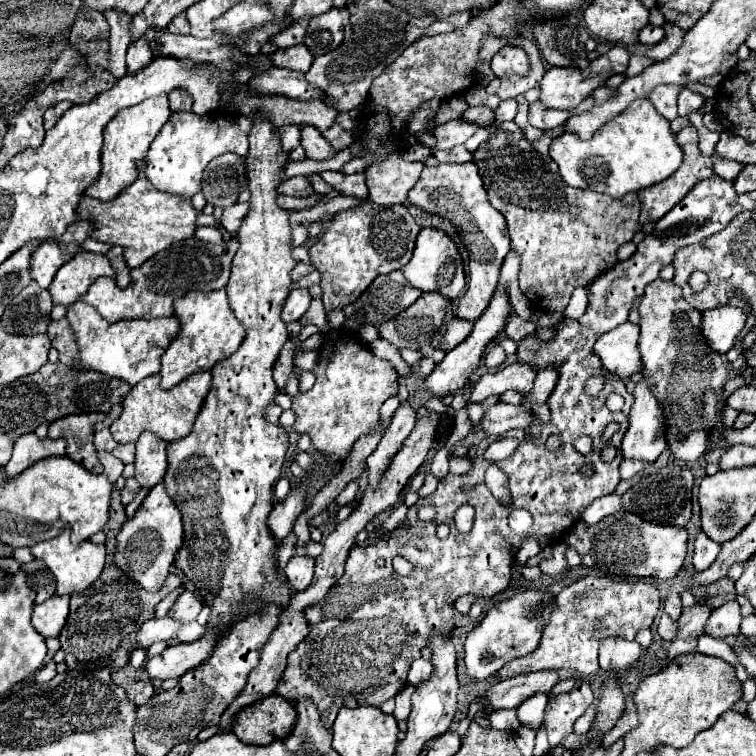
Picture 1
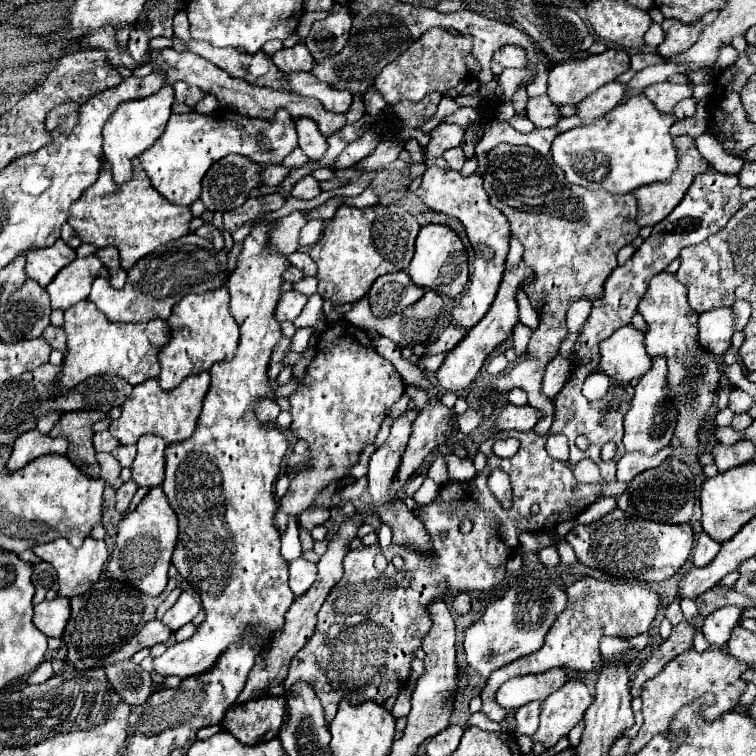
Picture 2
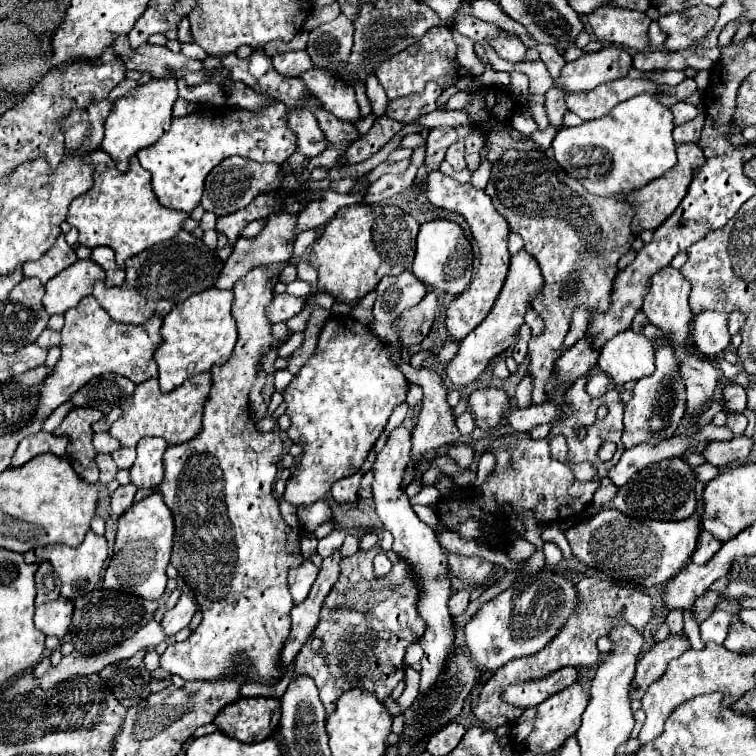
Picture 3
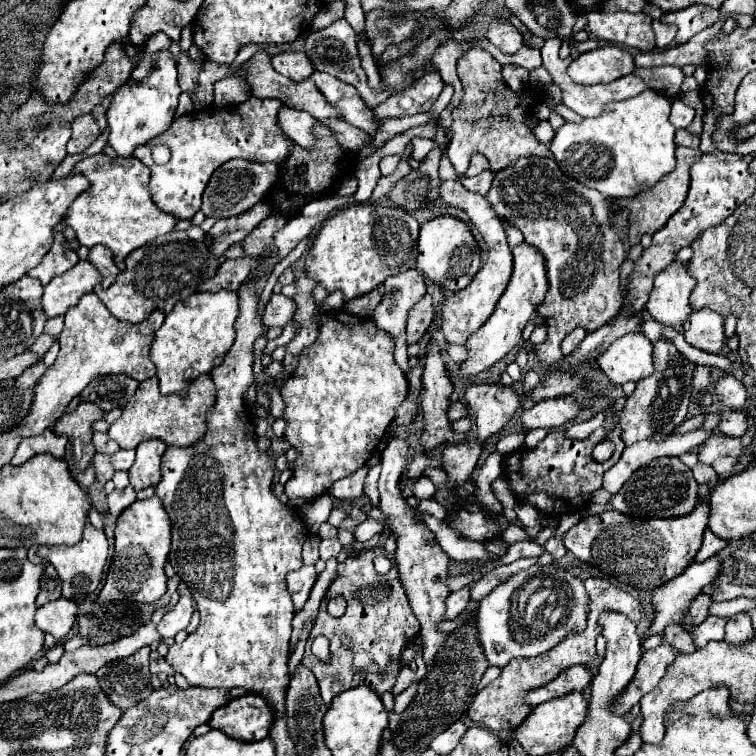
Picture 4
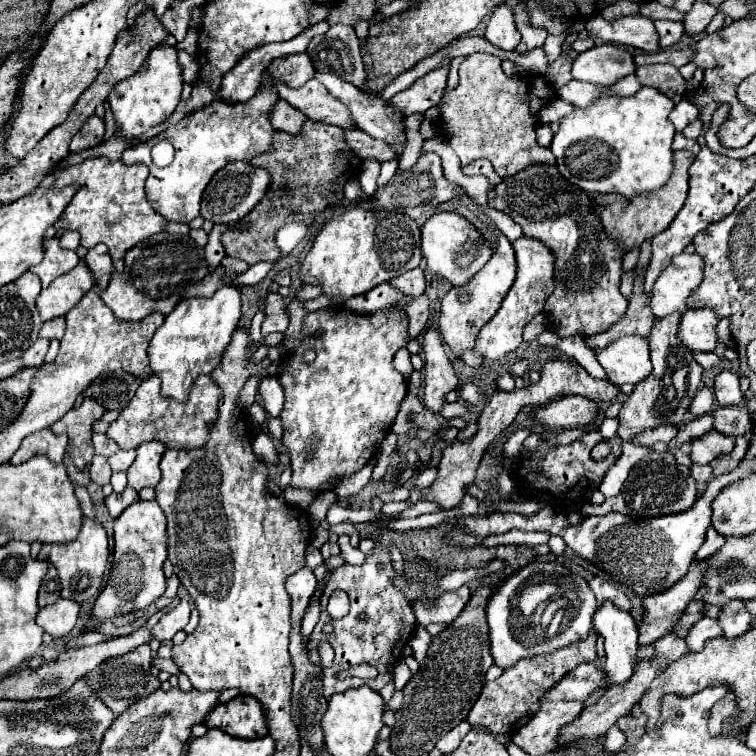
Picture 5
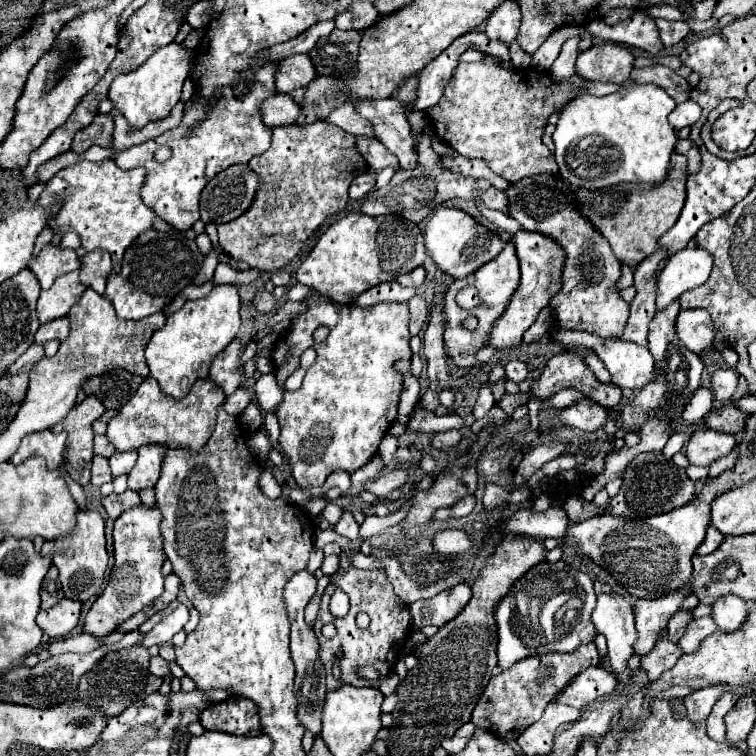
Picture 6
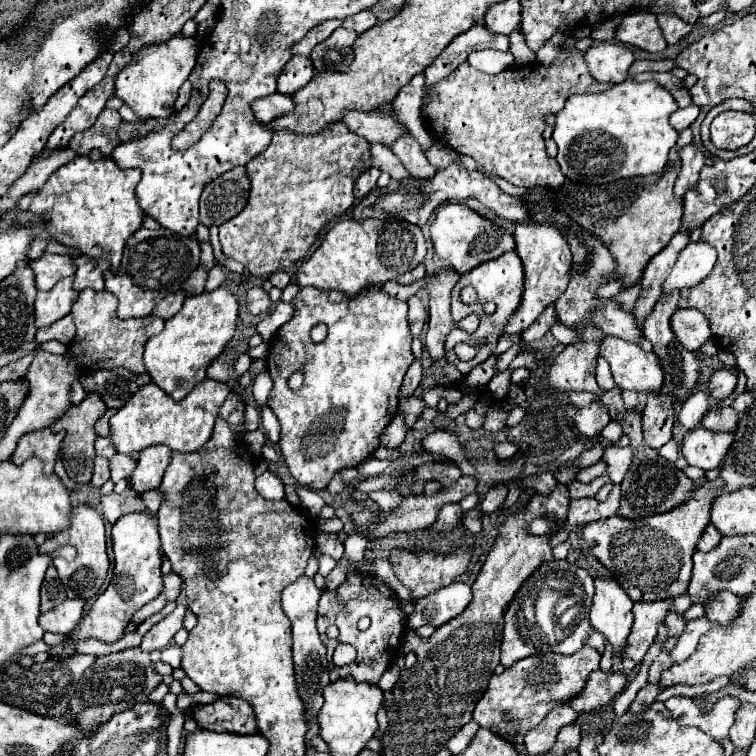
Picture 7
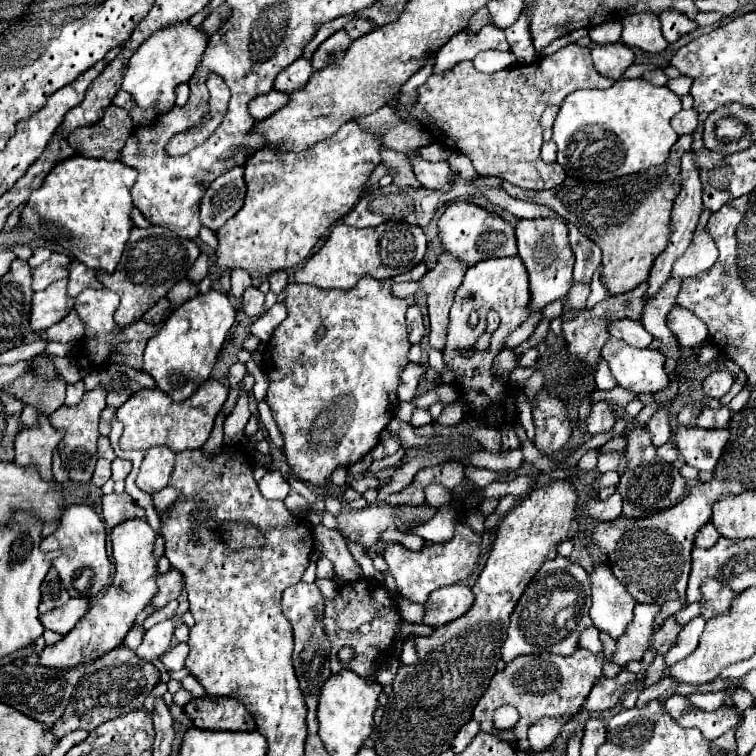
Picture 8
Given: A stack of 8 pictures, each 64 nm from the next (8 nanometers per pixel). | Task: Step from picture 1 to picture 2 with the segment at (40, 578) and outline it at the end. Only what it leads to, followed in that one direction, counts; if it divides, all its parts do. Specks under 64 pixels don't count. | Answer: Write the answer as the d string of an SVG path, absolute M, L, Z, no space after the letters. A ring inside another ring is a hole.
M38 562L34 564L34 574L32 574L32 584L36 588L34 594L34 604L40 604L46 598L54 598L58 594L58 580L56 572L48 562Z

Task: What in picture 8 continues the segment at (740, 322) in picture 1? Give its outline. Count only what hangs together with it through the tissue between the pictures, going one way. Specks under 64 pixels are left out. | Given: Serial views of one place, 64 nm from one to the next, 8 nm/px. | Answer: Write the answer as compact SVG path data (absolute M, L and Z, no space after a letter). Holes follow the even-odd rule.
M672 308L668 314L668 328L672 328L672 334L680 342L682 348L696 348L708 338L708 328L704 322L686 308Z

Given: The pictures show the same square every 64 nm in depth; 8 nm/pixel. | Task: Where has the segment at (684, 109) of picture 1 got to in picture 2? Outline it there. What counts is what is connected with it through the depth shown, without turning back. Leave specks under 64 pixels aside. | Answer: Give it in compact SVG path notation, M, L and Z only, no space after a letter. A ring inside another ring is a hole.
M684 98L684 100L680 100L680 102L676 104L676 108L674 108L674 116L676 116L676 118L688 118L688 116L694 116L696 104L698 104L696 98Z

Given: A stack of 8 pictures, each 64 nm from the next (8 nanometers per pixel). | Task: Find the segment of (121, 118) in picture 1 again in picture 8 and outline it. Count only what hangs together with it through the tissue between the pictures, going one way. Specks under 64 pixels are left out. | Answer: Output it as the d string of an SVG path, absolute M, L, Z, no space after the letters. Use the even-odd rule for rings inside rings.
M176 24L176 28L164 28L164 32L156 32L156 36L152 36L148 44L142 44L140 50L136 50L130 58L122 76L122 90L128 92L134 104L142 110L152 108L156 114L170 112L176 100L176 86L192 78L206 44L208 36L190 24Z

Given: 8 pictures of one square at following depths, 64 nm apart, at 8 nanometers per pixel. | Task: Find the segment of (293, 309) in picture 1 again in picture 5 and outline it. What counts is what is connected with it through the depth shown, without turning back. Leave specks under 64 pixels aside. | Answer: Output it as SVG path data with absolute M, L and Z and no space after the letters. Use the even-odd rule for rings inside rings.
M268 292L266 302L264 302L264 312L266 312L266 318L262 322L264 336L270 332L286 332L286 328L288 328L288 304L280 294Z

